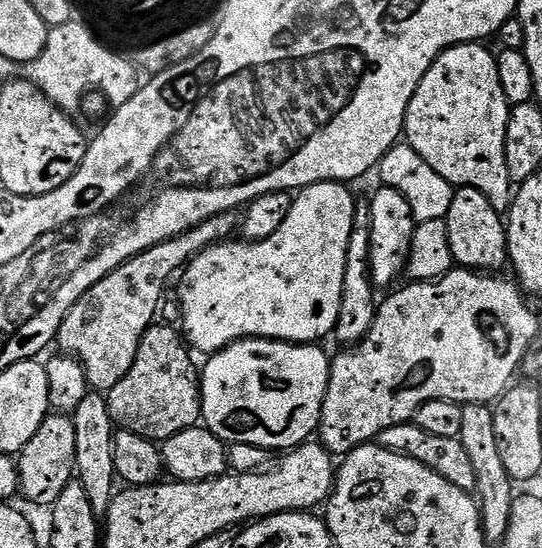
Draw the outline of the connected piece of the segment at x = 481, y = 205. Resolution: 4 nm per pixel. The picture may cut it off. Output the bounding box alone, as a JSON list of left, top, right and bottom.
[444,186,508,272]

